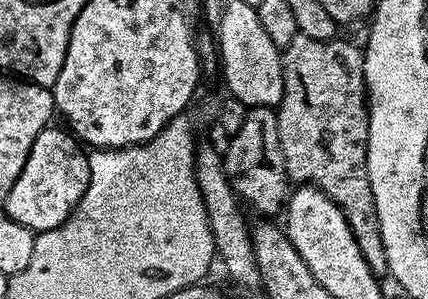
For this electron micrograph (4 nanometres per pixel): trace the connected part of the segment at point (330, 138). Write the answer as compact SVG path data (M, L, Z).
M299 35L290 42L290 46L283 49L282 67L284 69L284 93L278 107L275 109L278 118L278 134L282 142L282 158L286 162L286 174L289 181L296 186L311 186L322 190L342 210L354 238L358 242L358 250L362 250L362 258L370 266L370 270L377 278L389 275L388 263L386 262L386 246L382 246L382 226L378 222L378 206L374 202L374 190L370 186L370 174L368 173L368 94L364 87L364 53L351 39L343 40L319 40L318 38L306 38Z

